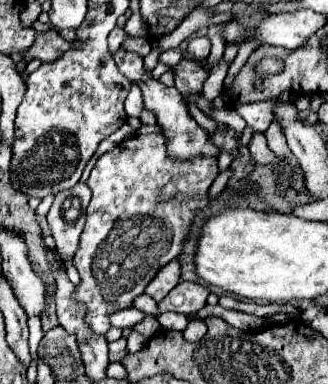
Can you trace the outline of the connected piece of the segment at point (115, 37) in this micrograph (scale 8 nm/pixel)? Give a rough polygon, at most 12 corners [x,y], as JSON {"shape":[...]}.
{"shape":[[121,27],[109,33],[109,51],[121,47],[127,33]]}

